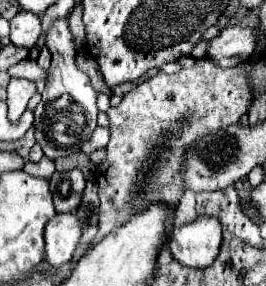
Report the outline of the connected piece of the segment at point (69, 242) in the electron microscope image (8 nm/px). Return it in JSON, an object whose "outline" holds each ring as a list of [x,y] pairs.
{"outline":[[[57,213],[45,225],[45,261],[59,269],[69,263],[81,237],[81,223],[75,213]]]}

